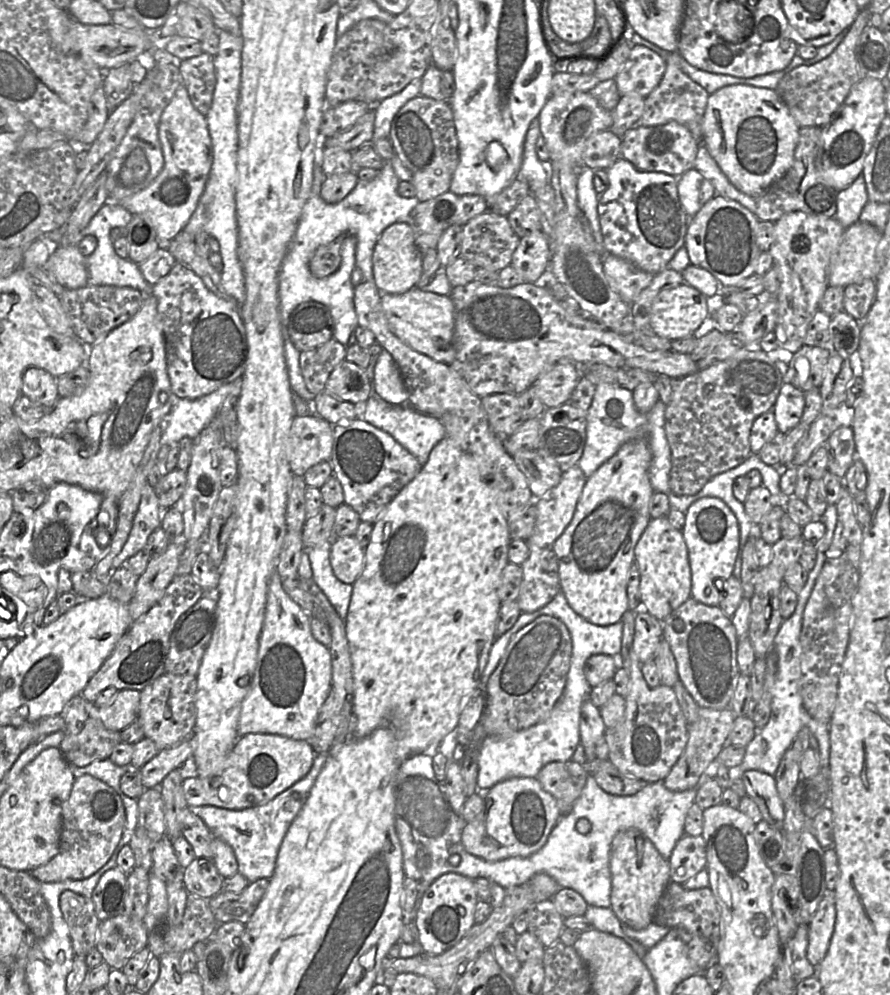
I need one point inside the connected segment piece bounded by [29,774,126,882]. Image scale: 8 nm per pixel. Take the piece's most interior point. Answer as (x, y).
(93, 817)

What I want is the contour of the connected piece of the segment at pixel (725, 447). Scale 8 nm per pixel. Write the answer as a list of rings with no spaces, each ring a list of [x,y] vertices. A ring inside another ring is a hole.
[[[741,349],[729,357],[729,359],[714,364],[704,370],[699,370],[696,373],[685,376],[683,378],[672,379],[672,398],[665,409],[665,432],[671,449],[672,460],[672,468],[670,471],[669,479],[669,486],[671,491],[678,496],[689,496],[697,494],[711,478],[732,468],[735,468],[745,462],[752,454],[750,449],[750,433],[753,422],[761,414],[773,410],[782,384],[783,379],[781,372],[778,369],[776,363],[768,357],[767,353],[762,350],[747,349]]]

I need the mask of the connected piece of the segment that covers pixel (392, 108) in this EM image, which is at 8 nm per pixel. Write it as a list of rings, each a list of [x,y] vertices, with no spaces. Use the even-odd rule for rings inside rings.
[[[421,78],[414,79],[400,92],[383,99],[376,105],[372,105],[376,114],[372,141],[389,138],[395,115],[409,100],[419,96],[420,92]]]

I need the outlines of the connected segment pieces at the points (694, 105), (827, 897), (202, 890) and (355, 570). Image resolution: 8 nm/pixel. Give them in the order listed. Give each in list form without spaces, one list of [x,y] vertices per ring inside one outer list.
[[[666,61],[666,70],[658,86],[644,99],[644,112],[636,125],[657,126],[676,121],[689,129],[693,137],[702,139],[702,119],[709,93],[673,61]]]
[[[826,891],[808,924],[807,959],[817,967],[828,951],[836,920],[833,891]]]
[[[196,858],[184,869],[184,887],[189,894],[211,899],[221,892],[224,877],[210,859]]]
[[[354,535],[331,540],[330,563],[341,582],[353,585],[364,568],[364,559],[365,548]]]

